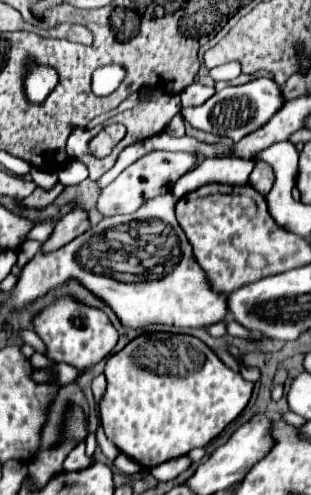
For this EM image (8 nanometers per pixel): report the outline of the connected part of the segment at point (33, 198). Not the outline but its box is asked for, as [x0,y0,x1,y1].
[19,183,63,209]

